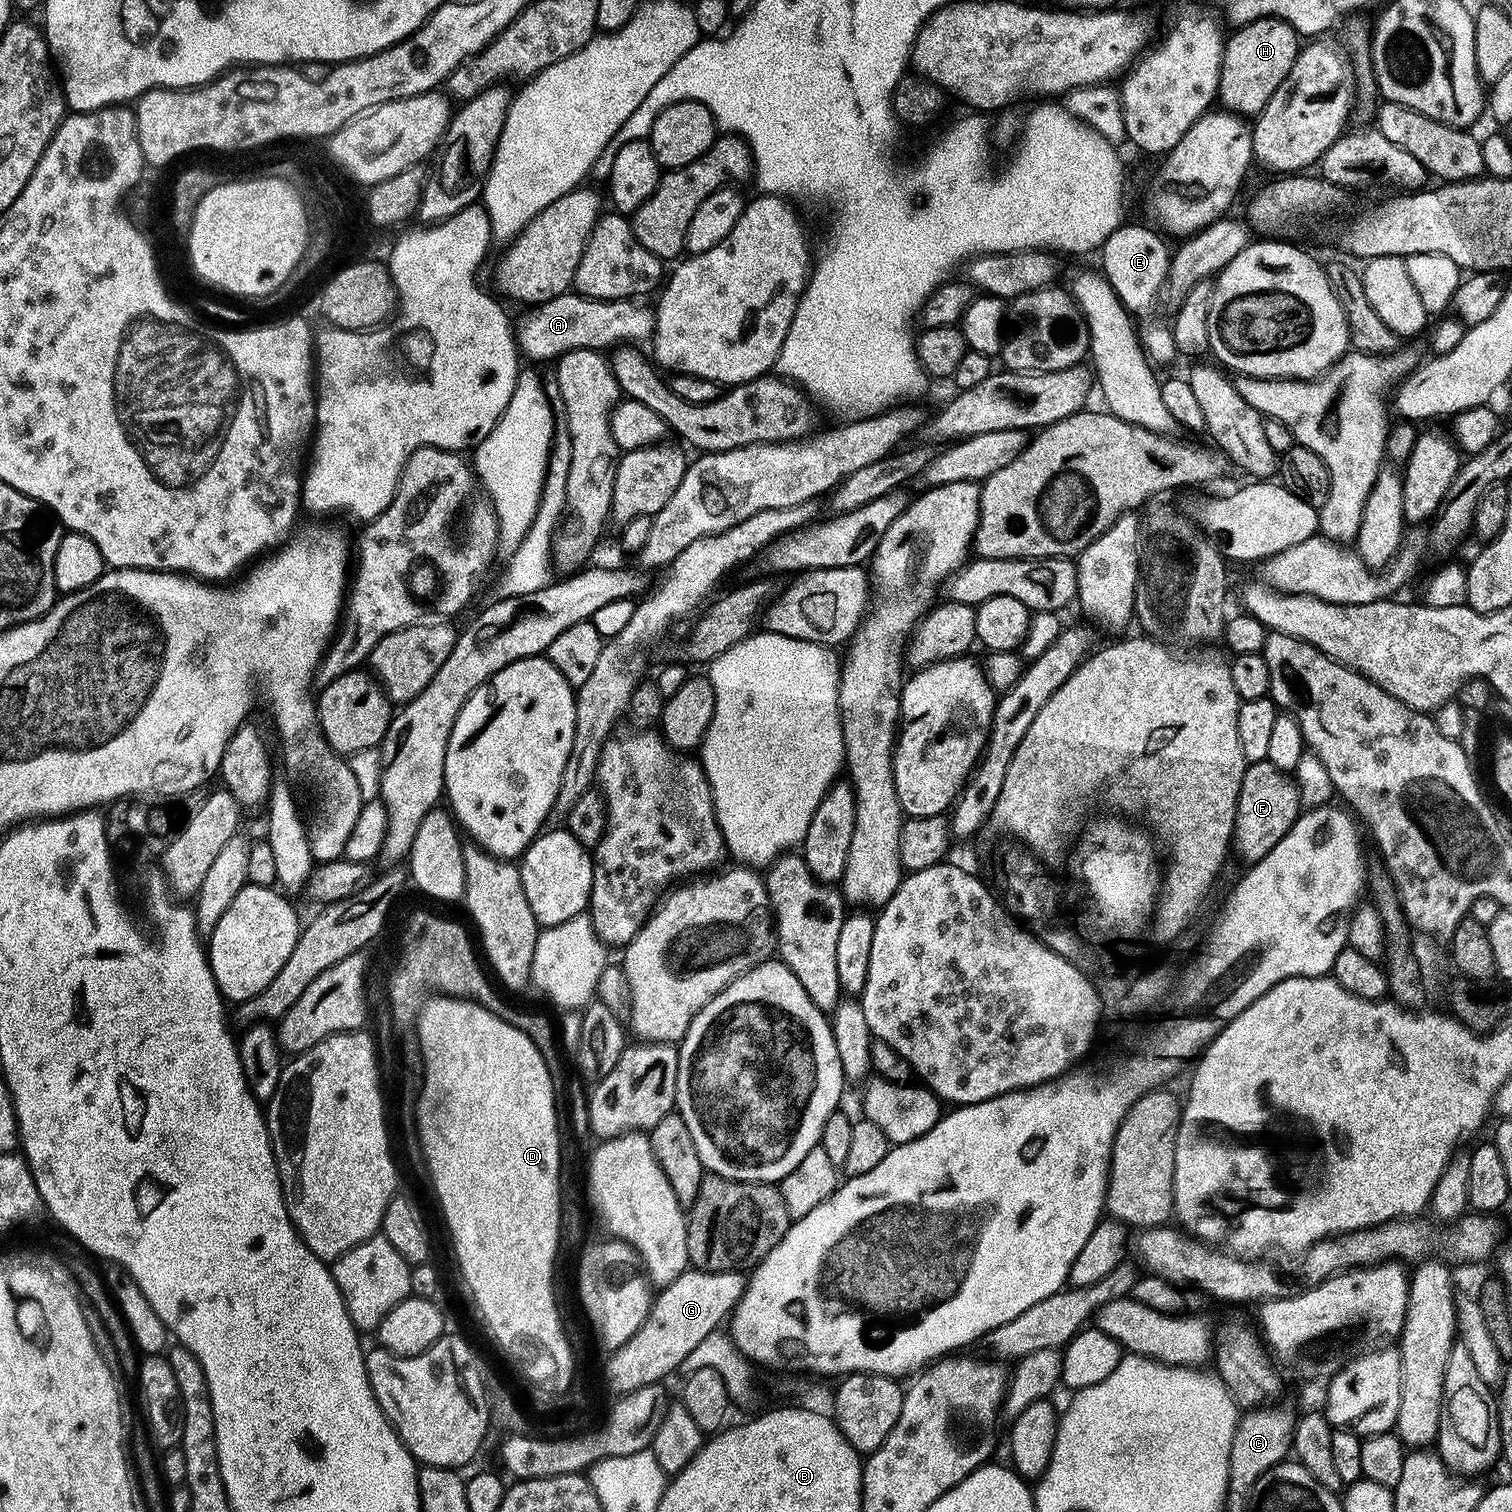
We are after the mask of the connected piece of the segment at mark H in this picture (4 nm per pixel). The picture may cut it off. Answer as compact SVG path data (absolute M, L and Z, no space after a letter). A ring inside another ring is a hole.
M1273 16L1239 25L1227 37L1220 71L1218 100L1227 111L1243 118L1255 118L1270 102L1274 90L1282 86L1290 66L1294 66L1302 44L1296 32L1286 22Z

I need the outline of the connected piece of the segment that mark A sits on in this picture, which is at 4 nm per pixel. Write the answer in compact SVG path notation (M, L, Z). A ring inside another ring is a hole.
M575 291L564 292L558 298L535 305L532 312L515 329L519 351L532 360L555 361L575 348L612 350L617 346L632 346L636 340L651 341L656 330L656 318L651 307L635 299L592 300Z

